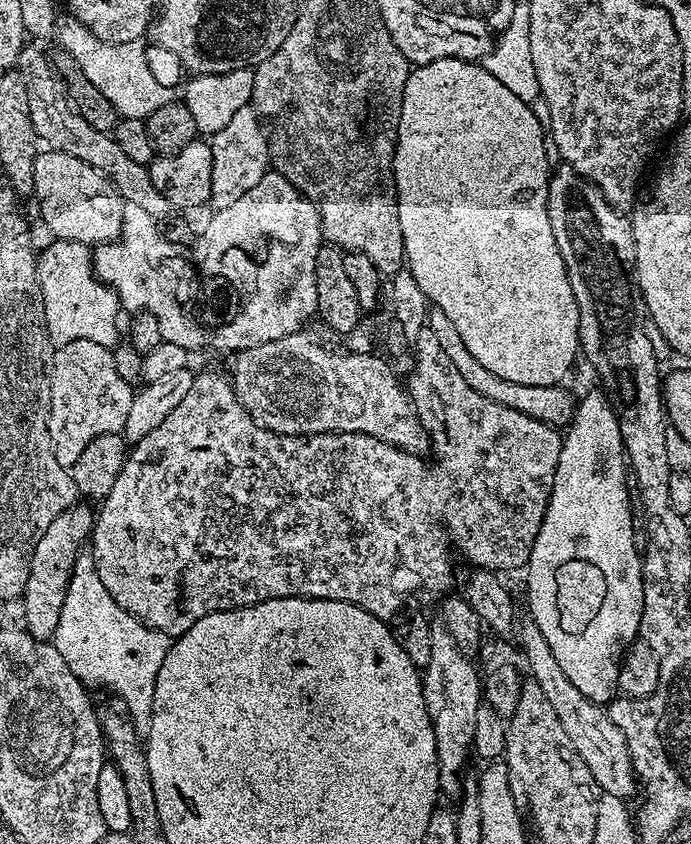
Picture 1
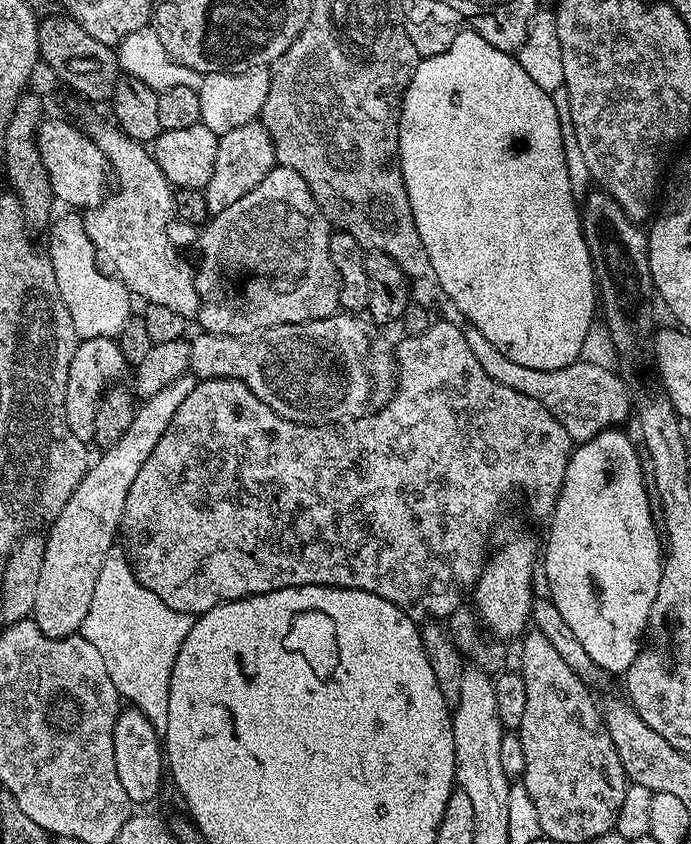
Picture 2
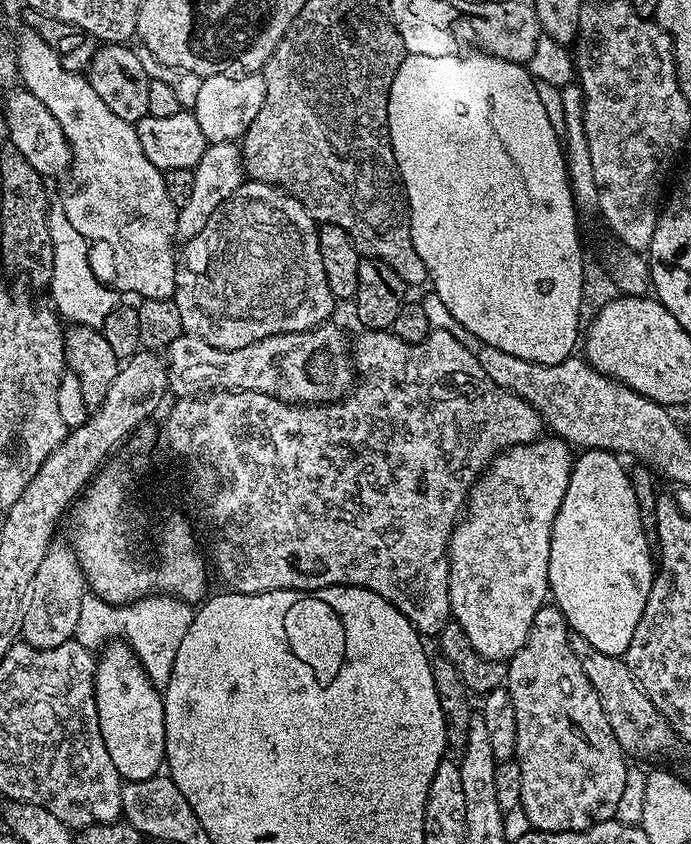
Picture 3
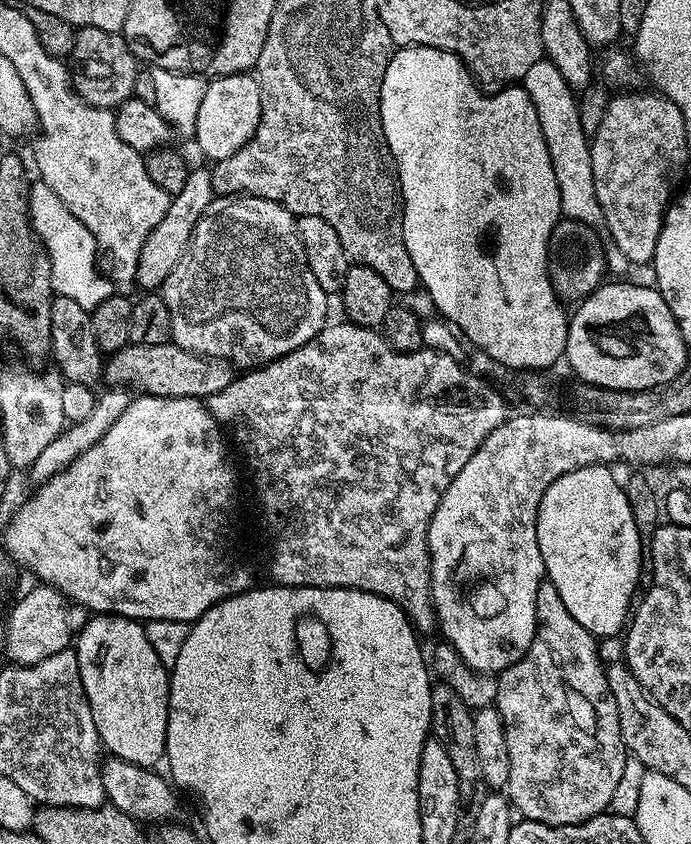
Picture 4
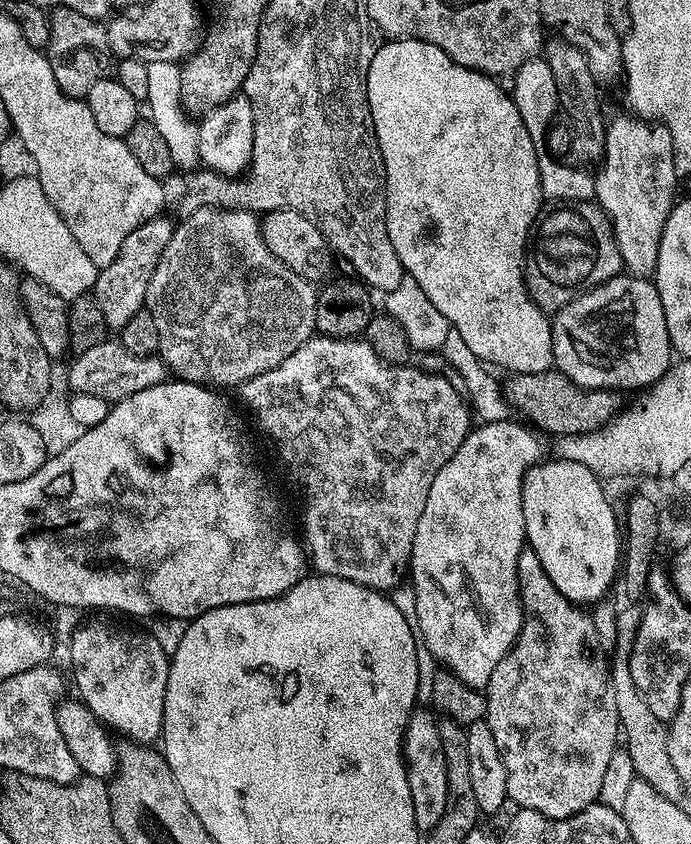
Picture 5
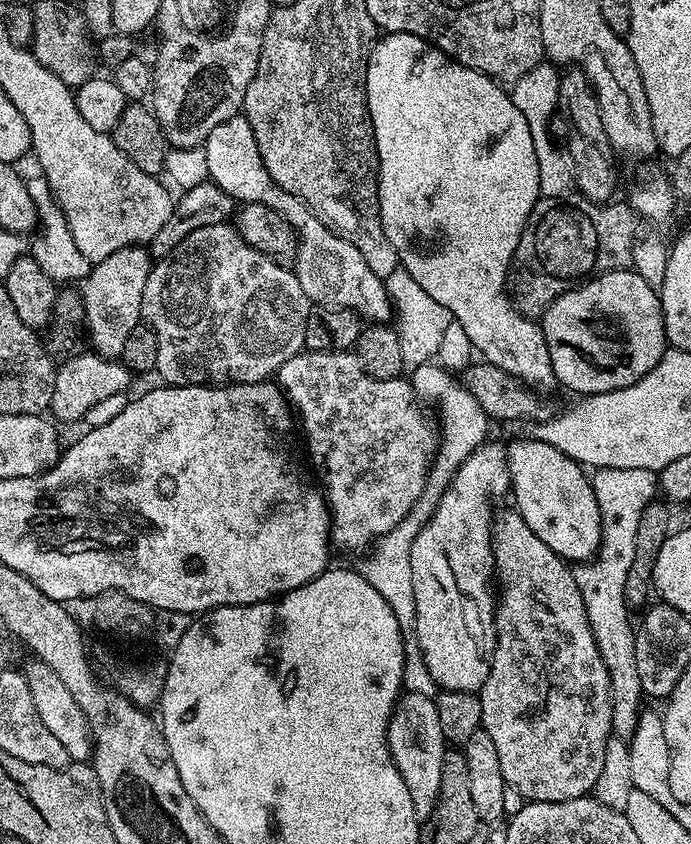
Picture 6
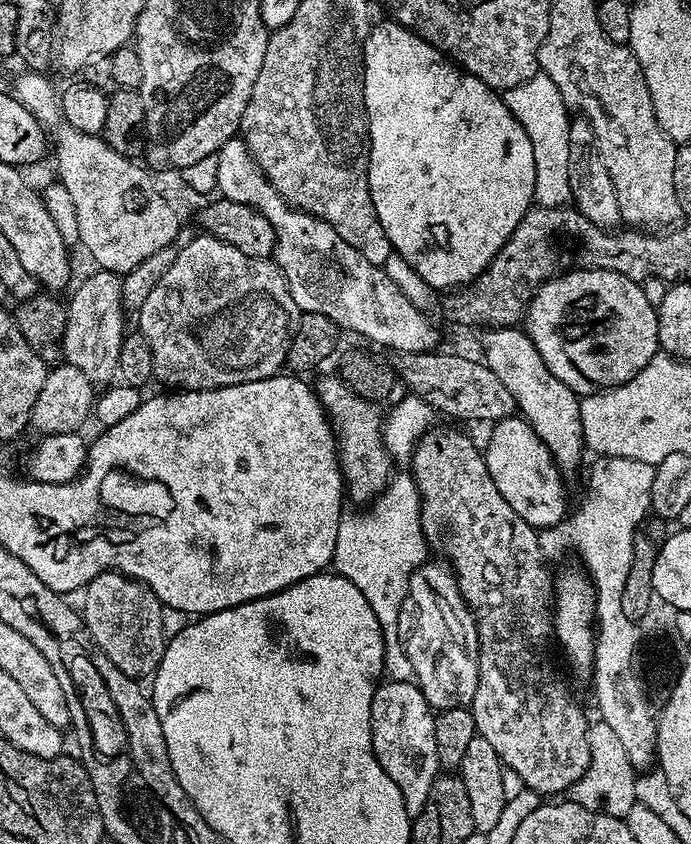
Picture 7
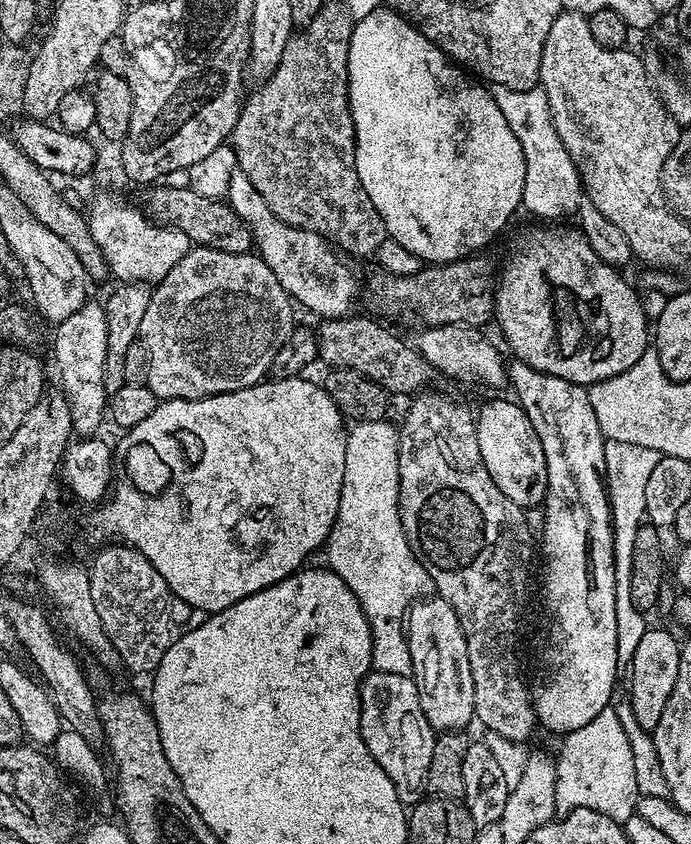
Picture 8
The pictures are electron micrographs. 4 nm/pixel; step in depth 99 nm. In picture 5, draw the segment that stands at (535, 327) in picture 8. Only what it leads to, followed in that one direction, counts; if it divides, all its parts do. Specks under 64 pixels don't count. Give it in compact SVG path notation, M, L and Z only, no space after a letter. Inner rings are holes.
M611 272L578 295L558 302L547 315L552 332L552 367L584 391L619 394L660 368L670 353L658 290L642 274Z

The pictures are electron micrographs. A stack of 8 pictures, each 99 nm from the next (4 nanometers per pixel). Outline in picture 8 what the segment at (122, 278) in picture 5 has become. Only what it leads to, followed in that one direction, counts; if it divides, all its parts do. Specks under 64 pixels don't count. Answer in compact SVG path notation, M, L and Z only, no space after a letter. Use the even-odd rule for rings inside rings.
M94 300L85 301L74 314L57 323L52 348L62 394L70 406L72 431L79 437L93 437L106 418L109 395L104 388L107 316L105 307Z

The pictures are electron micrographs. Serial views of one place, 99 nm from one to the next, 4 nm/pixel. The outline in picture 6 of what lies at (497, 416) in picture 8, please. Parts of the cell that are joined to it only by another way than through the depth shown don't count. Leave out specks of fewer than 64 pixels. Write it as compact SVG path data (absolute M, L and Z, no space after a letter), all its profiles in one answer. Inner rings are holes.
M523 439L514 441L512 445L509 443L506 448L508 473L512 479L510 492L513 497L516 495L515 511L519 512L530 530L536 528L535 535L540 532L538 538L542 538L542 542L546 542L546 546L550 546L550 550L554 550L554 554L558 554L561 560L591 561L600 551L600 511L594 498L591 479L586 475L585 469L562 454L562 450L541 440Z

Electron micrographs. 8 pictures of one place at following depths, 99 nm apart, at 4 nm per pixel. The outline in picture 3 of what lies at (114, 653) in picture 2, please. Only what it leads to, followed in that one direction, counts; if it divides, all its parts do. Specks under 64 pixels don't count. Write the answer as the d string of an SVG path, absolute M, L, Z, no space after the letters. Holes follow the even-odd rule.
M86 592L76 623L73 639L80 645L98 650L113 640L129 643L152 683L159 688L167 687L178 649L183 637L190 630L195 609L185 600L167 594L150 594L129 605L114 605Z

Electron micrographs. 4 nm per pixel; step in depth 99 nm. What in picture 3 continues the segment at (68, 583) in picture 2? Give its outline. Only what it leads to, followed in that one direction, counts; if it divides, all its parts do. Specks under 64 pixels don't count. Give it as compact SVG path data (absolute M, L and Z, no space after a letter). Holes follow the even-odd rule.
M53 541L48 553L42 558L42 566L38 566L38 574L34 574L34 582L30 585L30 603L26 618L22 618L20 631L23 643L35 648L53 648L73 639L86 589L87 581L77 561L75 549L67 541Z

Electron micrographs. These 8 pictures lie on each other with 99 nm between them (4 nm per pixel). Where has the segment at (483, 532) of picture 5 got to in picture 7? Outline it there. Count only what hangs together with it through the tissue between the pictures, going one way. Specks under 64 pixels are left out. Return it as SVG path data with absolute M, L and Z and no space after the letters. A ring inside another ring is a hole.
M439 563L421 564L408 583L411 603L416 603L416 625L409 636L407 633L406 647L416 675L415 683L432 709L468 708L480 677L476 617L460 595L455 572L447 563Z

